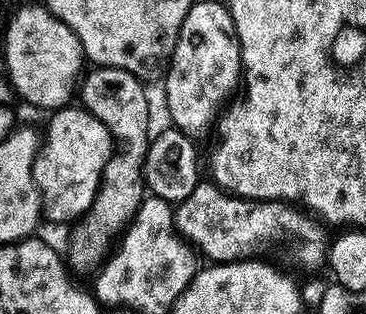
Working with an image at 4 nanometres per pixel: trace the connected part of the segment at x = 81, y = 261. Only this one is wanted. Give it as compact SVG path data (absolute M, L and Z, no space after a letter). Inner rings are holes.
M93 66L91 70L83 76L82 82L79 84L78 99L84 110L89 111L94 117L98 117L98 121L102 121L102 125L106 125L106 129L112 137L113 150L103 169L99 188L90 209L71 228L73 231L68 243L68 255L66 251L66 263L69 270L76 275L97 272L111 254L115 241L135 218L141 201L146 197L144 163L148 145L152 139L152 132L150 133L148 129L148 95L144 92L143 85L140 84L143 82L126 69Z

